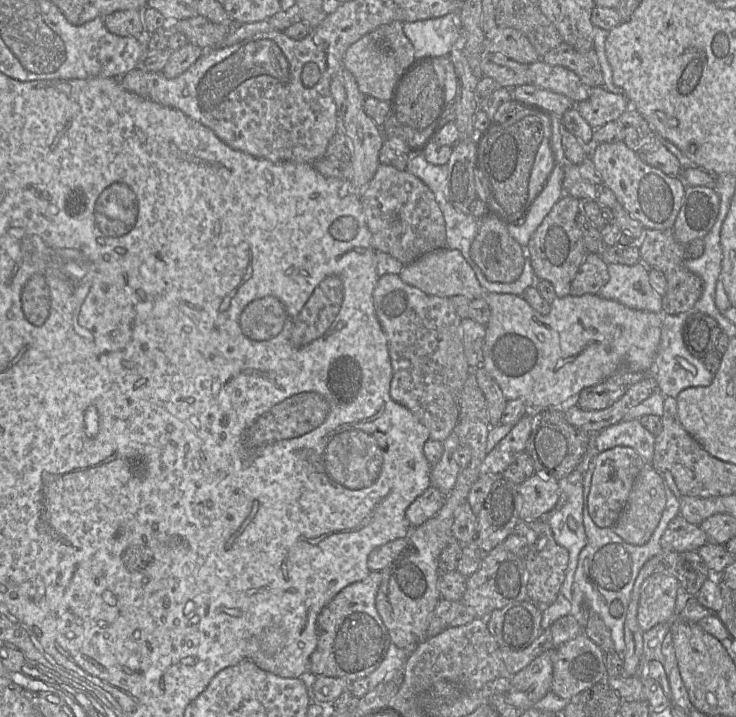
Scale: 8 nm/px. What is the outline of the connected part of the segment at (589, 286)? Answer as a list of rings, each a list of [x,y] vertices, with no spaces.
[[[587,253],[571,283],[570,294],[573,296],[597,294],[608,280],[608,265],[602,257]]]

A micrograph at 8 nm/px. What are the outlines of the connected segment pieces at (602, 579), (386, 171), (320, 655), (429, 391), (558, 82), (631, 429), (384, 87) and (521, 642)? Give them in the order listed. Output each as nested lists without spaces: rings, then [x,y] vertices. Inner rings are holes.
[[[660,472],[664,480],[664,491],[666,504],[655,531],[650,539],[641,546],[635,546],[625,542],[618,536],[613,528],[600,528],[591,519],[588,512],[588,504],[583,505],[583,525],[587,537],[587,544],[581,550],[578,565],[572,585],[573,608],[579,612],[579,608],[586,607],[590,613],[598,615],[609,628],[611,638],[614,642],[616,653],[623,658],[625,653],[624,622],[631,600],[634,582],[643,565],[652,557],[660,554],[662,548],[660,540],[667,529],[669,522],[679,515],[680,499],[682,497],[673,476],[670,472]],[[613,602],[620,602],[623,612],[619,617],[610,613],[610,606]]]
[[[381,164],[361,196],[366,224],[371,234],[371,244],[376,252],[384,252],[400,261],[410,264],[425,254],[446,248],[446,223],[432,191],[407,170]]]
[[[370,571],[365,579],[344,587],[320,611],[317,617],[317,646],[309,661],[309,671],[313,675],[353,682],[367,678],[379,667],[391,643],[375,604],[381,580],[380,571]]]
[[[386,274],[378,279],[373,291],[377,318],[387,338],[392,365],[391,398],[406,407],[429,430],[429,439],[444,442],[453,432],[459,417],[461,393],[469,367],[463,349],[461,320],[449,298],[433,296],[403,282],[398,274]]]
[[[541,59],[528,65],[532,84],[562,94],[579,103],[589,98],[591,87],[584,84],[571,70],[562,66],[546,64]]]
[[[622,420],[610,425],[596,433],[595,441],[599,453],[616,446],[626,446],[634,449],[645,463],[652,463],[655,436],[639,420]]]
[[[369,33],[346,51],[343,66],[349,70],[366,97],[391,102],[397,80],[397,63],[392,50]]]
[[[529,599],[494,610],[486,618],[499,647],[512,651],[525,649],[540,635],[541,620],[542,608]]]

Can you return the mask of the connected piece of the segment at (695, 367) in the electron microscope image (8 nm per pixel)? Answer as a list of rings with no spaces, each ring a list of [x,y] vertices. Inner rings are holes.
[[[692,310],[676,315],[662,314],[660,344],[654,361],[654,378],[657,389],[664,396],[677,398],[678,394],[690,387],[707,387],[714,378],[704,366],[704,363],[693,357],[686,349],[683,340],[683,326]]]

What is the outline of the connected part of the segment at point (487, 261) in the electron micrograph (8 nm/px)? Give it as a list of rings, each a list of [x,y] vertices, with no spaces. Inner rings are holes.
[[[483,216],[478,220],[478,232],[471,244],[470,256],[487,280],[496,283],[516,281],[525,263],[523,247],[510,235],[508,226],[491,216]]]

